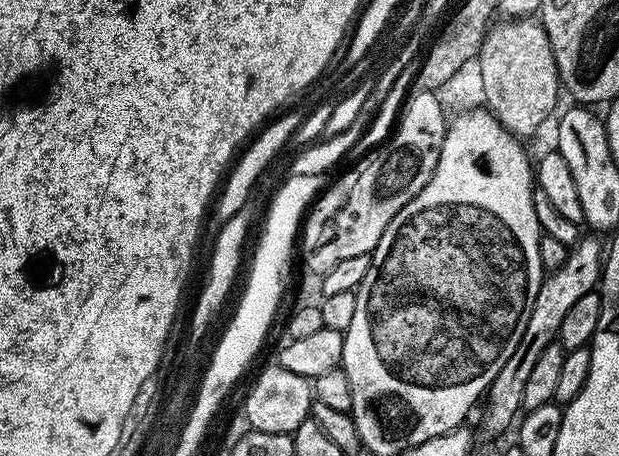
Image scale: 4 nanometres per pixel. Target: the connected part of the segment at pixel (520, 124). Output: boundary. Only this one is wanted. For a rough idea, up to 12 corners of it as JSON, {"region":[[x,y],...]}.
{"region":[[511,19],[477,54],[485,105],[524,140],[562,92],[537,19]]}

